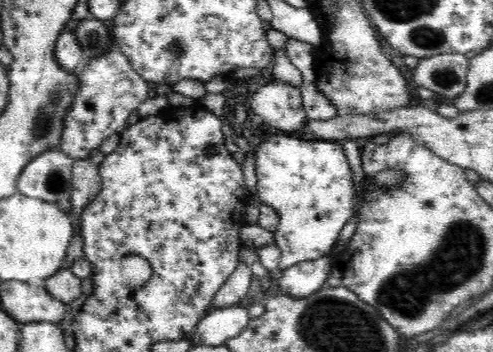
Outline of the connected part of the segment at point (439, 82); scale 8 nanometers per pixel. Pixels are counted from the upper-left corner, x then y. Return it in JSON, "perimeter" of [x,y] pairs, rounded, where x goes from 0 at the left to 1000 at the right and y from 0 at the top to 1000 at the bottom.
{"perimeter":[[[890,153],[850,173],[838,205],[840,236],[864,250],[886,273],[888,281],[921,284],[945,256],[951,168],[941,153]]]}

